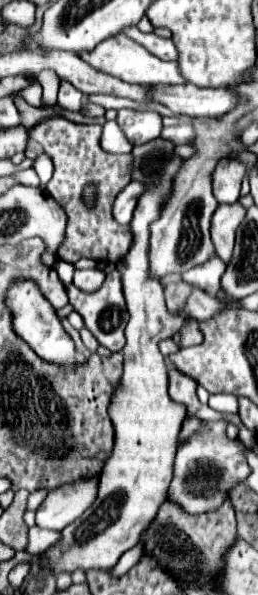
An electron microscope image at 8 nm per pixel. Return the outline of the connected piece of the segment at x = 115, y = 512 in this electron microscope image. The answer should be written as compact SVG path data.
M163 138L133 148L133 180L141 180L145 184L145 194L141 196L131 220L133 246L127 258L117 264L123 276L123 290L131 318L125 328L127 344L123 348L123 376L109 406L115 446L111 458L103 464L97 500L85 514L81 514L81 518L63 528L61 542L43 554L51 572L65 570L71 574L77 568L111 570L121 554L133 548L143 530L153 522L159 506L165 502L167 488L173 478L173 460L179 430L185 420L185 406L173 402L167 394L169 376L165 356L159 352L159 342L173 338L173 334L181 330L183 318L167 314L161 282L149 276L147 260L149 224L159 218L159 210L171 190L171 180L181 166L181 158L173 154L173 148L175 144Z

